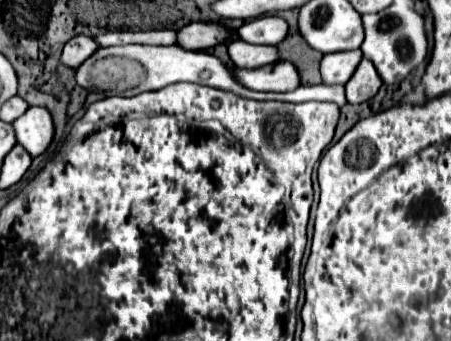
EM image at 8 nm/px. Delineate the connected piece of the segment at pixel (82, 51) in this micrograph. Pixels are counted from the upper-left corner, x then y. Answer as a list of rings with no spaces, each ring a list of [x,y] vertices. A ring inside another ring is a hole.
[[[77,35],[73,37],[65,49],[63,49],[63,55],[61,55],[61,63],[63,65],[69,65],[73,69],[77,69],[83,61],[87,61],[95,51],[99,49],[97,41],[93,41],[93,37],[89,35]]]

